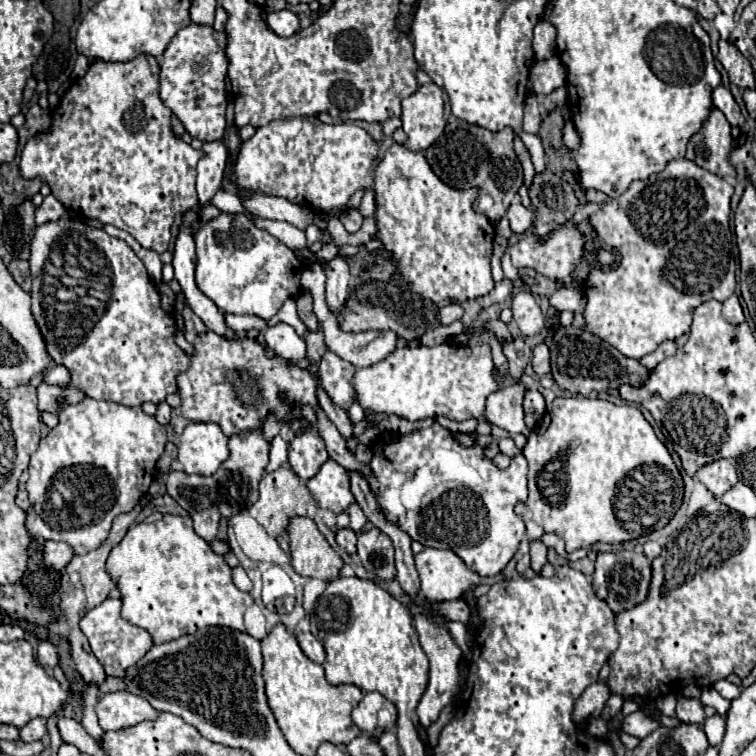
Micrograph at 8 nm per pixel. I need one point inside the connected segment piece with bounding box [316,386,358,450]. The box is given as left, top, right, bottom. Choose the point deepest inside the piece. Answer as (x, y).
(335, 413)

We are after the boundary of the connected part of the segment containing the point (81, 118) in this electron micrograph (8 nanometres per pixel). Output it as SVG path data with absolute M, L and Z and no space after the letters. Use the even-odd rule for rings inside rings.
M148 54L136 56L130 62L92 62L88 72L69 88L66 98L62 98L62 106L52 112L48 132L36 134L26 142L20 156L20 176L26 180L40 178L66 208L102 224L122 228L130 232L142 248L162 254L170 242L174 216L198 204L196 164L202 150L192 150L190 144L184 144L172 134L172 112L168 112L158 96L158 72L158 60ZM134 210L142 214L144 224L136 224L134 220L124 222L124 216L132 216Z

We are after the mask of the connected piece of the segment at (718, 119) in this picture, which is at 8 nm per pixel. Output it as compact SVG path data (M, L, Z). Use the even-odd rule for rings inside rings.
M712 108L704 128L688 142L686 158L712 174L720 174L722 178L734 178L736 168L730 164L730 152L730 124L720 110Z

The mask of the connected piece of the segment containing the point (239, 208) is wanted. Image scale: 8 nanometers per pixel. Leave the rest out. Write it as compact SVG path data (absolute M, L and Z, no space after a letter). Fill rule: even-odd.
M222 188L215 194L215 198L212 198L211 204L212 206L216 206L216 208L220 208L220 210L224 210L224 212L230 212L230 214L236 214L236 212L248 214L244 210L244 206L240 204L240 198L236 196L236 193L226 191Z

